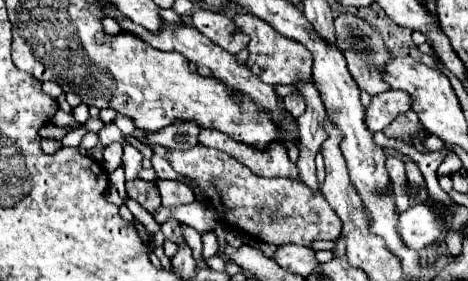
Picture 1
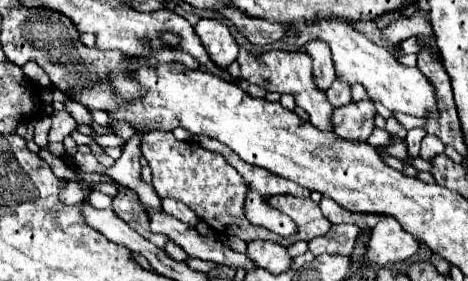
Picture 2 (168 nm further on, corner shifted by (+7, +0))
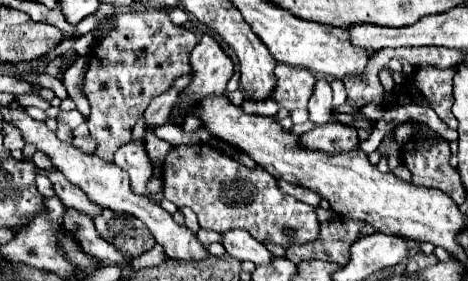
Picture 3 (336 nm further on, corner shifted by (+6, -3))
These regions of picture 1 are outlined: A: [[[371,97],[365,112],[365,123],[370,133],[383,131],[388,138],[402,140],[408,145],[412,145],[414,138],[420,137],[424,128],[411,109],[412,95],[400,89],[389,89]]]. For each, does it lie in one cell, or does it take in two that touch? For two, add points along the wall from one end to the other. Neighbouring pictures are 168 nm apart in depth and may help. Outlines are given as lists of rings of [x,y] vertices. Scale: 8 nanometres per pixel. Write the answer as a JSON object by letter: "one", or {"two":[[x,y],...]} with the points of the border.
{"A":{"two":[[410,109],[401,112],[382,130]]}}

